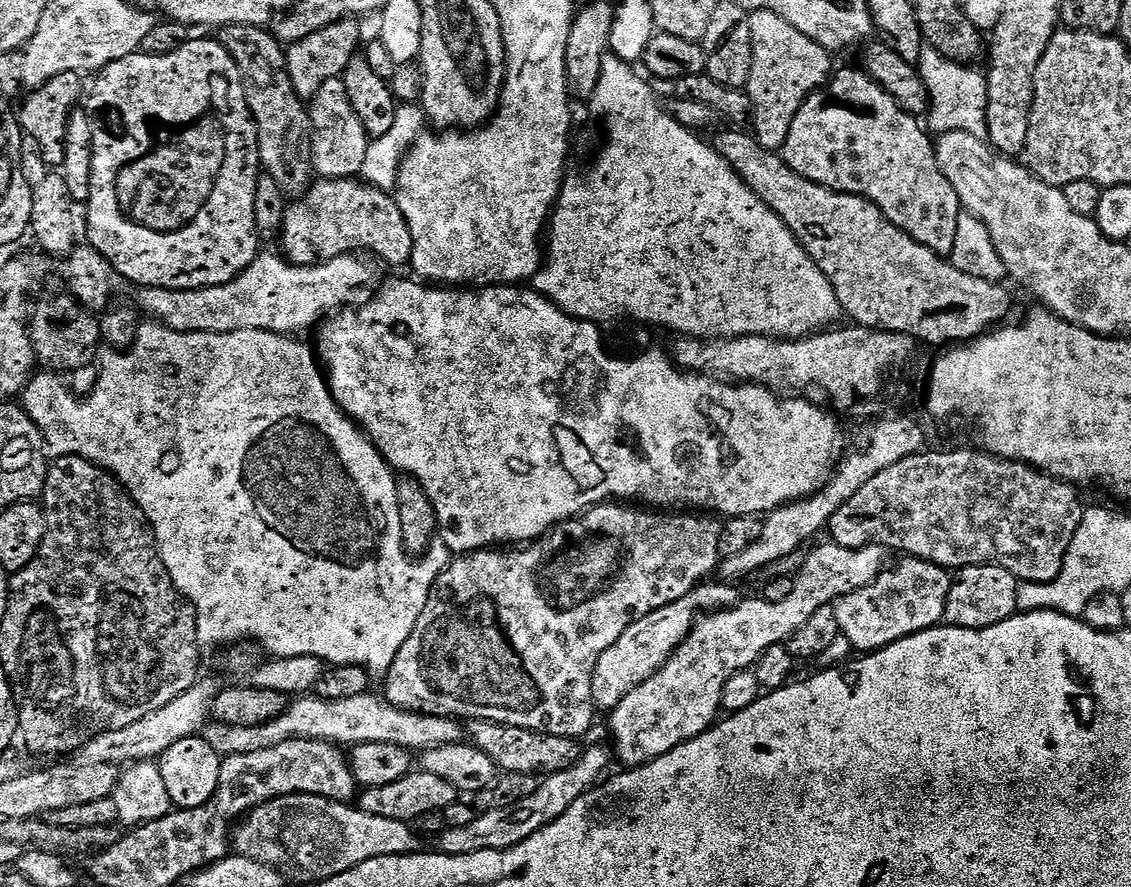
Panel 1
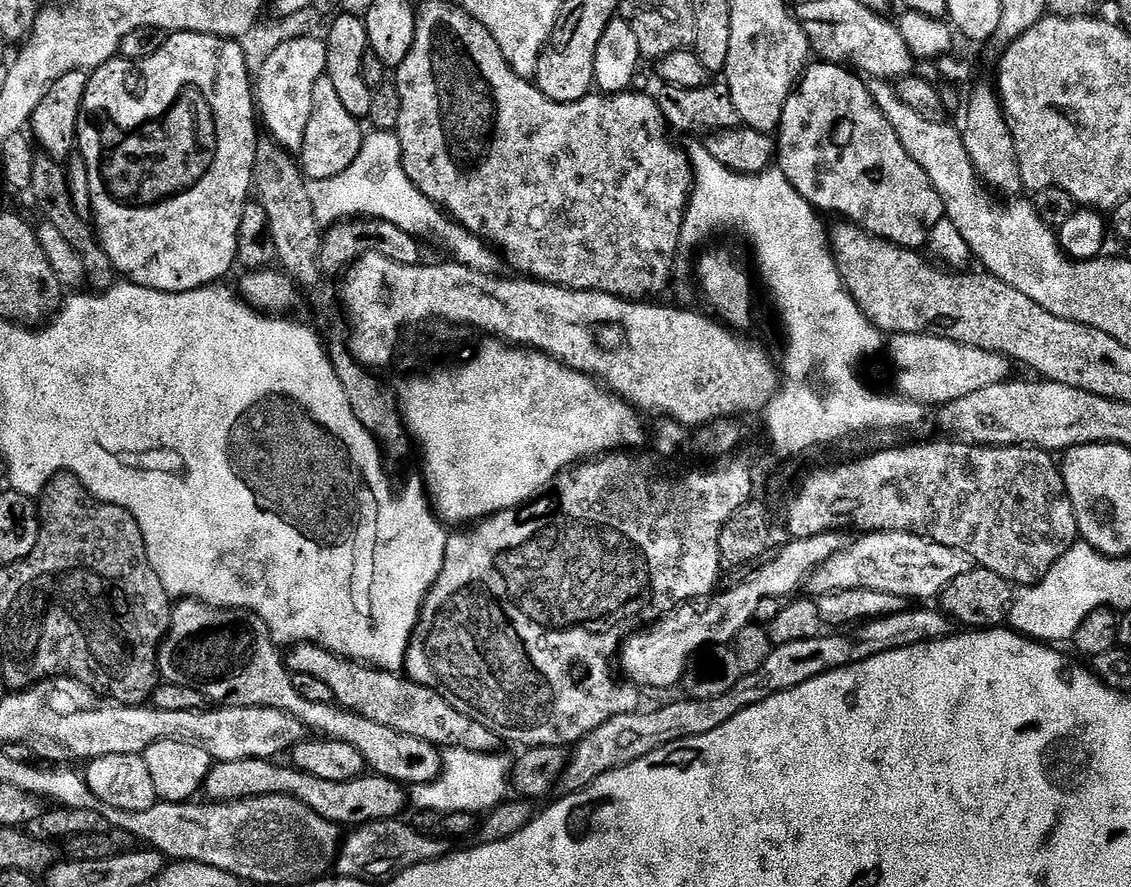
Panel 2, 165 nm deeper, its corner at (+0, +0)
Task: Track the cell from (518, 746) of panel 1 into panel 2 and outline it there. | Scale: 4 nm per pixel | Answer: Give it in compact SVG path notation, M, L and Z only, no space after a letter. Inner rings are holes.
M297 644L291 649L292 653L287 653L286 667L293 674L310 674L310 678L319 678L321 682L326 682L330 690L334 690L336 695L335 703L341 708L346 708L350 712L356 712L368 720L378 722L382 726L390 726L402 734L410 734L410 738L422 738L426 742L436 745L441 750L449 748L465 748L471 752L487 752L495 749L498 738L482 722L470 718L466 714L459 712L449 700L444 697L444 693L435 687L427 688L424 684L415 684L412 680L403 680L400 676L395 676L392 672L383 672L383 667L373 666L368 662L361 662L320 648L316 644Z

